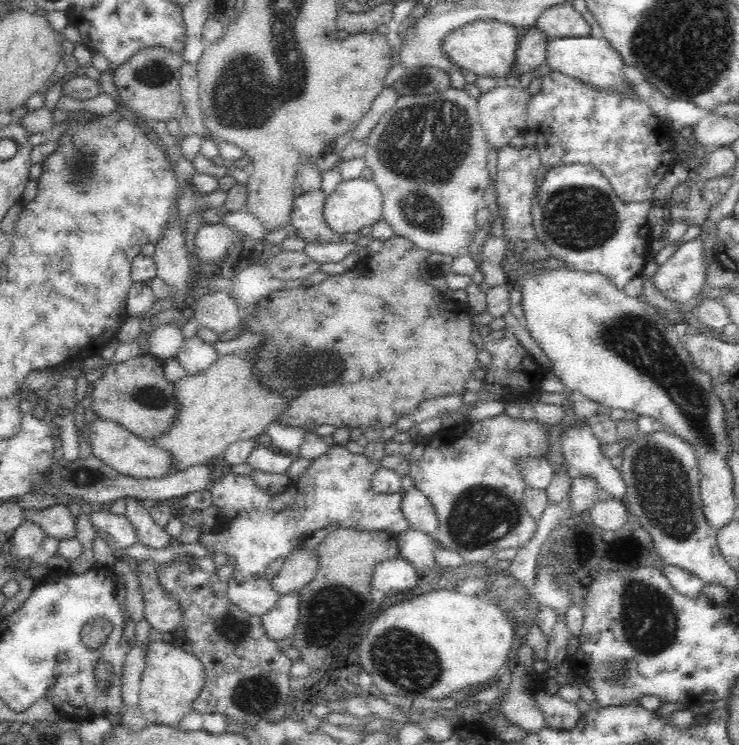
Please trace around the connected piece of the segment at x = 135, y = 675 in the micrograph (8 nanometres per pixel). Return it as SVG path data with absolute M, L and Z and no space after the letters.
M136 646L131 648L125 657L123 667L122 686L120 686L120 695L124 701L124 707L136 706L139 704L139 688L141 685L141 674L145 668L145 648Z

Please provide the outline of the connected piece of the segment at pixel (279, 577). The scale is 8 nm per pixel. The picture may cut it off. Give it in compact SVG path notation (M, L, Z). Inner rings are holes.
M298 545L285 556L283 567L270 581L271 590L279 596L297 593L316 576L318 557L315 549L304 549Z

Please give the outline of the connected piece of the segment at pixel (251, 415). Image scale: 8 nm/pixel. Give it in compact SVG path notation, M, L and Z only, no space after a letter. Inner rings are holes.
M233 353L219 357L204 372L183 376L174 383L178 410L172 426L149 442L174 457L174 470L215 463L230 444L257 438L286 410L286 400L263 388L254 375L252 355Z

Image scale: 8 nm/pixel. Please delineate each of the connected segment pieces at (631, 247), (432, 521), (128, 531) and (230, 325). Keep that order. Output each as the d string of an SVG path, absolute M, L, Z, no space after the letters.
M564 164L551 167L546 171L543 184L531 202L531 219L535 238L546 245L550 258L564 260L570 270L588 273L602 273L620 290L643 272L648 257L654 252L655 245L649 238L648 212L651 201L624 202L612 189L610 182L592 165Z
M414 487L402 492L400 508L408 528L434 535L437 532L438 519L428 497Z
M92 512L90 514L90 523L96 529L98 534L104 537L114 538L115 547L128 548L132 544L136 544L136 531L130 525L130 521L126 519L126 515L117 515L109 512Z
M219 290L211 291L209 294L198 294L196 301L197 314L193 319L198 325L205 326L216 334L232 331L241 323L241 317L238 315L238 307L234 298Z

